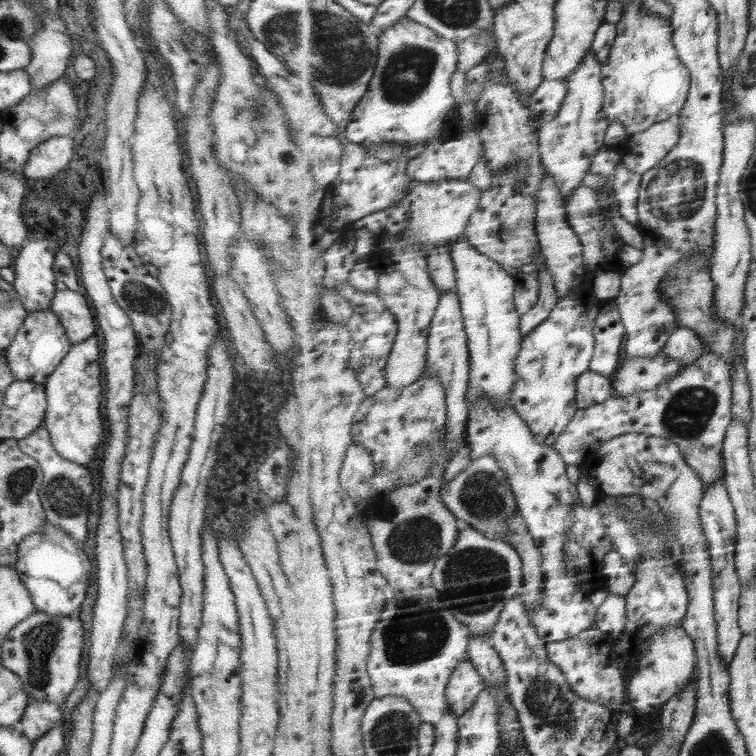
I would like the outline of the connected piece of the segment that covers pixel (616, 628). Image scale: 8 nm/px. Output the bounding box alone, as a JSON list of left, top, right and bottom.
[596,593,628,640]

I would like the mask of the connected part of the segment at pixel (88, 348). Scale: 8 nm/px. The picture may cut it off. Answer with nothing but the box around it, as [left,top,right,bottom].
[42,335,104,467]

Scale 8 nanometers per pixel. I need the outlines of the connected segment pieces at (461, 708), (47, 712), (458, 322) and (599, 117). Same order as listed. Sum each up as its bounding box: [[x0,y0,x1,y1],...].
[[447,658,487,717],[14,699,63,744],[424,291,473,483],[539,51,612,208]]

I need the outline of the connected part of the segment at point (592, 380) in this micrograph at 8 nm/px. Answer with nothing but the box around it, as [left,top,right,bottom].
[577,372,614,409]

